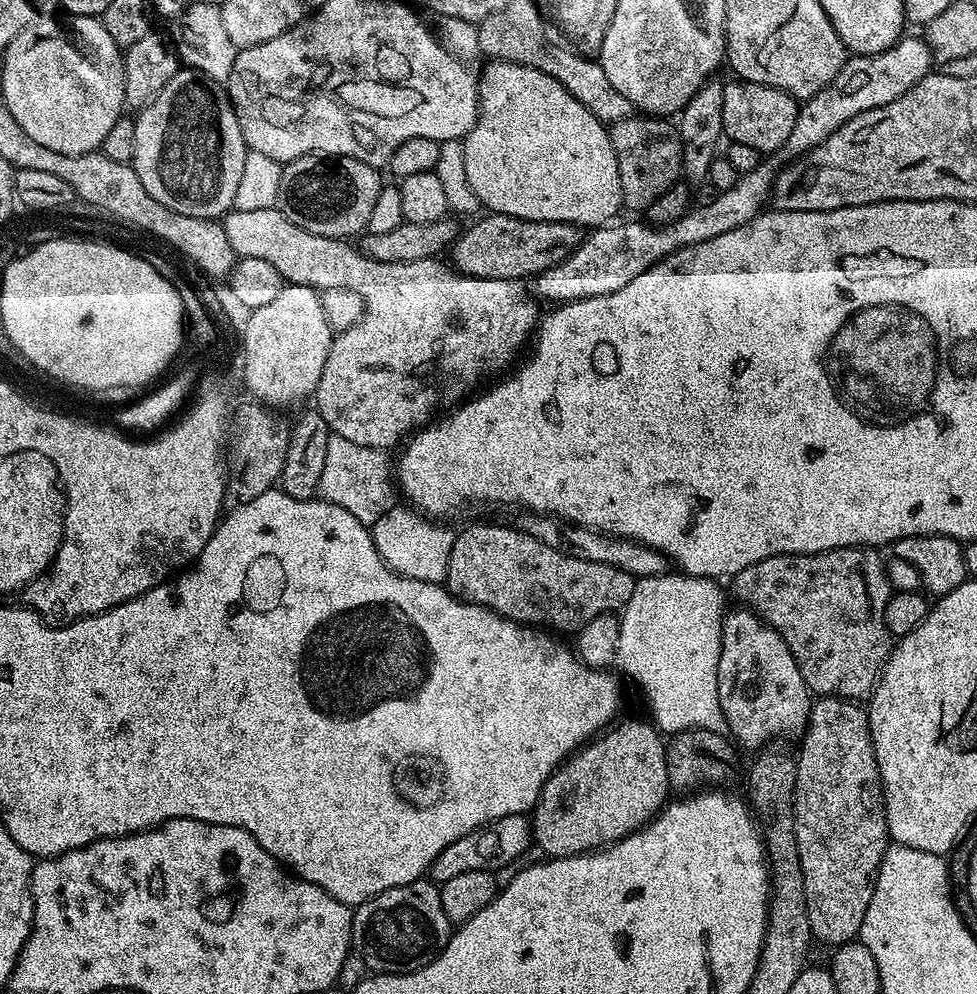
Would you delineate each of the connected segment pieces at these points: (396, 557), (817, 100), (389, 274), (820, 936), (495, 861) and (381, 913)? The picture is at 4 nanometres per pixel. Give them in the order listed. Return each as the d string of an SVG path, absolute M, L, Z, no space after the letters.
M396 504L370 526L375 548L379 556L394 571L406 577L417 578L418 581L426 581L431 584L445 583L455 531L430 521L433 519L413 509L410 510L402 507L401 504Z
M911 34L905 35L892 48L884 52L879 52L873 56L853 55L845 59L844 68L818 94L814 94L810 99L800 104L800 113L794 122L794 130L790 130L790 138L776 152L765 155L754 170L737 175L736 184L730 190L717 192L714 202L710 206L696 206L689 210L682 218L678 218L673 224L662 224L653 226L651 223L644 224L620 224L613 223L611 226L600 226L581 239L580 245L566 257L558 266L540 273L534 280L534 292L541 301L556 300L555 302L567 302L569 300L585 300L594 298L602 294L614 294L622 290L622 286L627 286L638 274L642 274L648 268L653 268L657 262L664 260L671 252L676 252L679 248L694 246L698 242L710 242L710 238L718 238L718 234L727 234L729 230L738 230L738 226L746 226L761 212L769 207L772 200L772 190L776 187L776 178L782 169L791 164L793 160L800 159L807 152L812 152L830 134L837 132L846 122L850 122L858 114L866 110L874 110L878 106L886 106L894 102L894 98L902 98L906 90L910 90L922 77L929 75L933 71L934 61L932 51L928 49L927 43Z
M277 207L267 208L266 210L242 210L241 212L232 210L223 217L222 223L226 230L226 238L230 238L230 246L236 251L237 257L266 258L266 262L270 262L270 266L274 266L274 270L278 270L280 277L288 284L301 284L317 290L345 288L352 290L354 294L358 294L358 298L362 298L364 303L362 318L357 324L350 326L350 330L339 333L333 339L330 354L326 358L326 366L322 366L322 378L318 378L318 386L314 393L315 411L322 414L322 418L328 424L329 433L341 435L347 441L356 442L358 446L385 450L394 449L393 447L400 439L403 441L405 438L411 437L413 433L425 427L437 415L435 412L440 408L440 388L452 400L457 399L456 401L459 401L461 398L467 397L469 395L467 392L483 376L492 376L495 372L502 371L519 354L520 347L527 340L529 343L530 337L538 324L538 315L536 316L537 297L530 291L529 285L527 288L527 283L519 280L495 280L494 278L457 274L447 263L445 263L446 265L439 264L441 261L436 258L419 260L418 262L382 262L375 260L372 256L367 256L359 247L351 248L348 245L351 243L347 239L310 234L306 230L294 226L294 222L287 220Z
M826 696L817 699L813 703L810 714L808 715L808 730L804 733L802 739L799 741L798 747L800 747L800 756L795 757L796 762L796 801L794 802L794 830L796 831L796 837L798 838L798 858L802 862L802 882L806 886L806 910L808 911L808 917L810 918L810 926L812 927L812 935L817 941L820 940L824 944L832 944L831 946L839 946L855 941L860 935L860 927L862 926L862 918L866 918L866 906L870 906L870 898L874 894L874 886L876 885L876 879L878 878L878 866L882 862L884 857L884 851L888 849L890 843L890 837L888 835L888 823L884 817L884 788L880 784L880 771L878 770L878 762L876 761L876 755L872 749L872 735L868 733L868 713L859 703L842 700L838 696Z
M510 814L506 818L498 818L470 830L470 834L466 834L466 838L458 838L458 842L450 842L450 846L446 846L446 850L442 850L438 858L434 858L430 876L437 885L442 885L450 882L450 878L455 878L457 874L466 874L466 870L495 873L496 868L504 868L507 864L514 863L533 844L531 819L524 814Z
M435 883L398 886L370 898L352 913L352 943L365 966L376 974L422 970L446 946L454 926L446 918Z

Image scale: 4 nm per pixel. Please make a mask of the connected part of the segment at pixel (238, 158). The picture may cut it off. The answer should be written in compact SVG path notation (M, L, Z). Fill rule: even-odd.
M191 66L181 67L174 78L166 82L158 98L154 98L150 106L139 109L135 121L131 165L142 186L146 186L146 191L153 198L158 198L162 206L170 206L170 210L178 210L178 214L190 214L203 220L216 220L232 208L234 194L238 194L238 182L242 178L242 166L250 149L244 142L232 100L221 81L212 80Z

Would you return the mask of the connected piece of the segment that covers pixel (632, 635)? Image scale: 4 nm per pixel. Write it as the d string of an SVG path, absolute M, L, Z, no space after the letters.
M669 570L662 576L641 576L634 586L634 594L630 594L630 602L626 602L626 606L619 613L620 633L618 634L616 664L644 691L644 696L648 699L648 708L652 711L653 718L651 717L651 719L661 733L675 734L686 730L694 730L695 728L721 734L728 732L728 723L722 714L722 706L718 702L718 658L722 654L722 630L724 629L726 607L724 608L724 592L716 584L719 583L713 577L689 576L676 570Z

